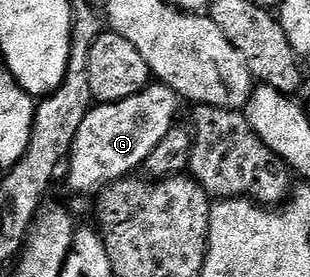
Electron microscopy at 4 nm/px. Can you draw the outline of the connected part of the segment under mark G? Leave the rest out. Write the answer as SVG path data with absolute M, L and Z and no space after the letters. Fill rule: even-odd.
M150 83L143 91L131 95L131 99L119 99L106 105L94 104L87 119L83 119L83 127L79 127L79 135L75 135L73 151L67 161L70 191L97 195L114 181L121 181L127 176L136 174L144 166L151 151L159 147L163 135L167 135L167 131L173 129L178 120L177 103L179 104L179 96L171 87L162 83Z

